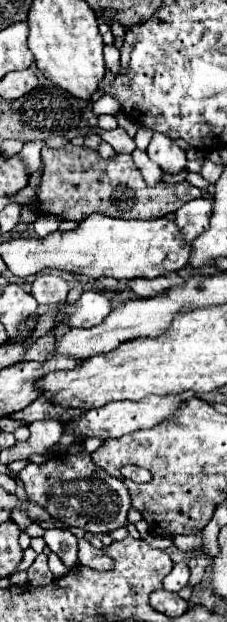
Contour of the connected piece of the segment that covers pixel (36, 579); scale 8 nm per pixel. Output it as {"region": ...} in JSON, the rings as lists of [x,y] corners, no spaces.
{"region":[[[38,554],[34,564],[28,568],[28,582],[34,586],[44,586],[46,582],[52,582],[54,576],[48,570],[48,562],[46,562],[46,554]]]}

